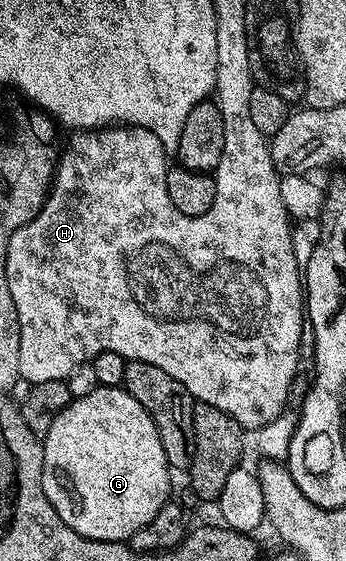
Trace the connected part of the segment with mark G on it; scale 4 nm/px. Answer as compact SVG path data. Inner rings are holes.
M96 385L94 392L81 398L72 399L68 403L68 407L54 420L54 424L50 424L42 441L44 444L42 488L46 492L46 500L50 500L54 512L58 512L58 516L67 526L74 528L74 532L78 532L90 540L128 542L134 536L134 532L138 532L138 528L142 528L142 524L150 524L150 520L154 520L154 516L158 516L158 508L162 508L170 501L171 494L168 493L172 490L171 476L173 477L173 475L170 473L170 467L166 460L166 452L162 452L162 440L158 436L158 428L154 424L154 420L150 420L150 412L146 412L146 408L142 408L142 404L138 404L138 400L134 400L134 396L130 396L130 392L125 390L123 386Z

